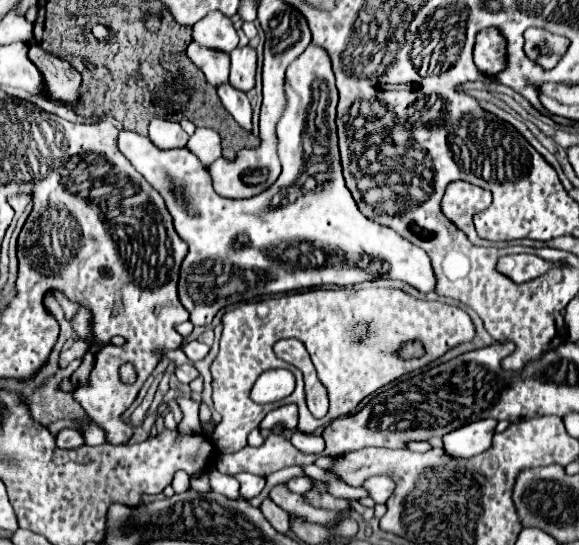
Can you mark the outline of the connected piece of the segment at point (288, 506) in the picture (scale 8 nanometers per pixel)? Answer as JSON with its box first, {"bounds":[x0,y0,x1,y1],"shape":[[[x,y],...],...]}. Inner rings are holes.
{"bounds":[270,484,340,524],"shape":[[[284,484],[274,486],[272,492],[270,492],[270,498],[272,498],[282,510],[286,510],[288,514],[298,516],[298,518],[304,518],[304,520],[308,520],[308,522],[316,522],[316,524],[328,524],[330,520],[334,520],[334,518],[340,514],[340,512],[330,512],[330,510],[312,508],[310,504],[304,502],[302,496],[288,492]]]}

